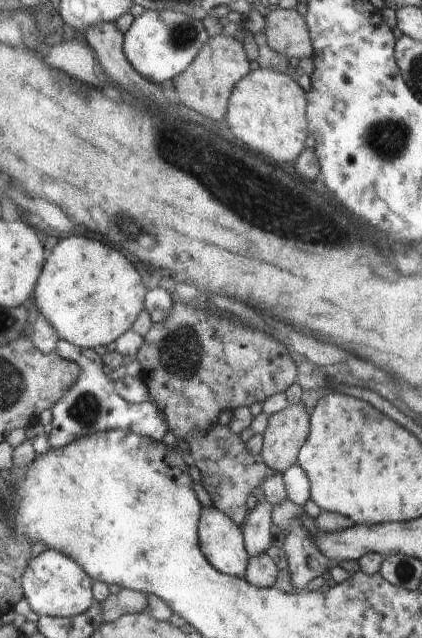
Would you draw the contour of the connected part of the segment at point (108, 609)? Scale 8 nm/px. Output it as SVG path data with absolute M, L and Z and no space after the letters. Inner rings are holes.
M121 588L119 593L109 594L101 603L105 621L115 621L121 613L141 613L147 603L147 594L133 589Z

